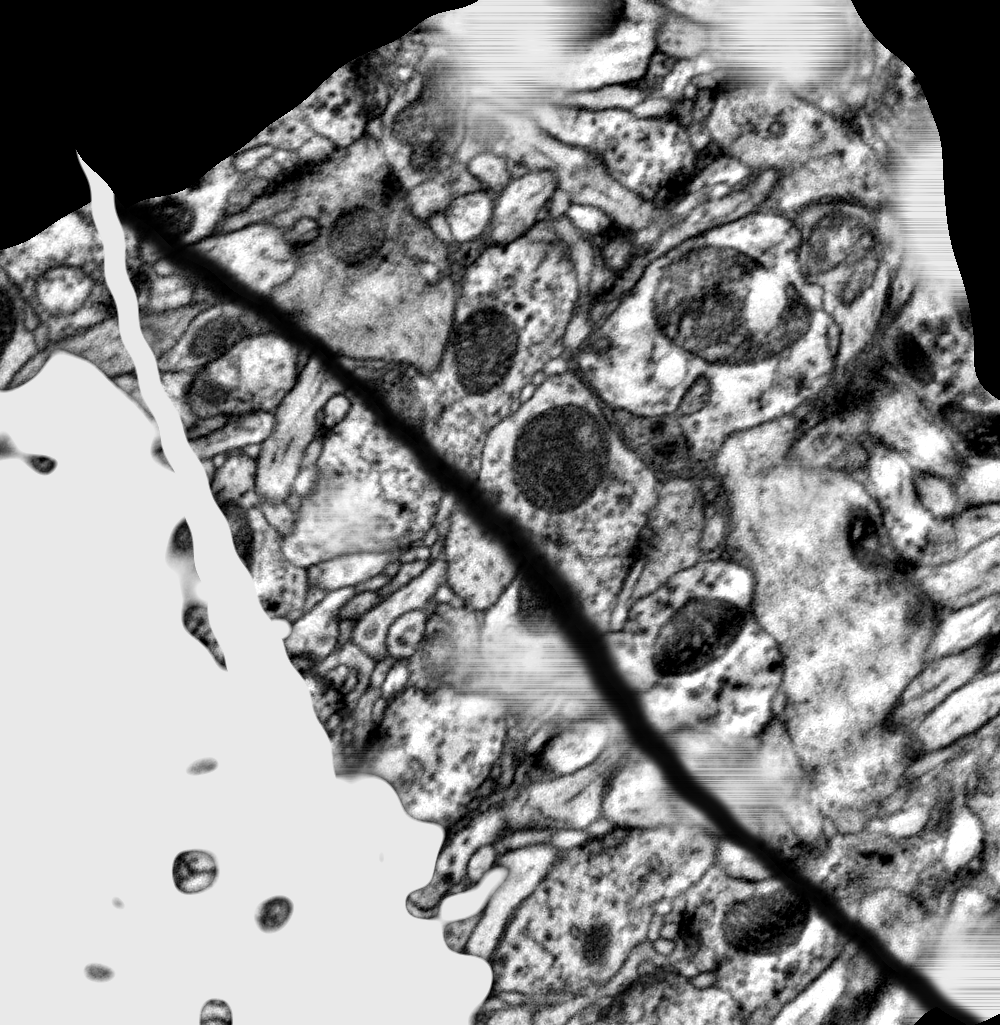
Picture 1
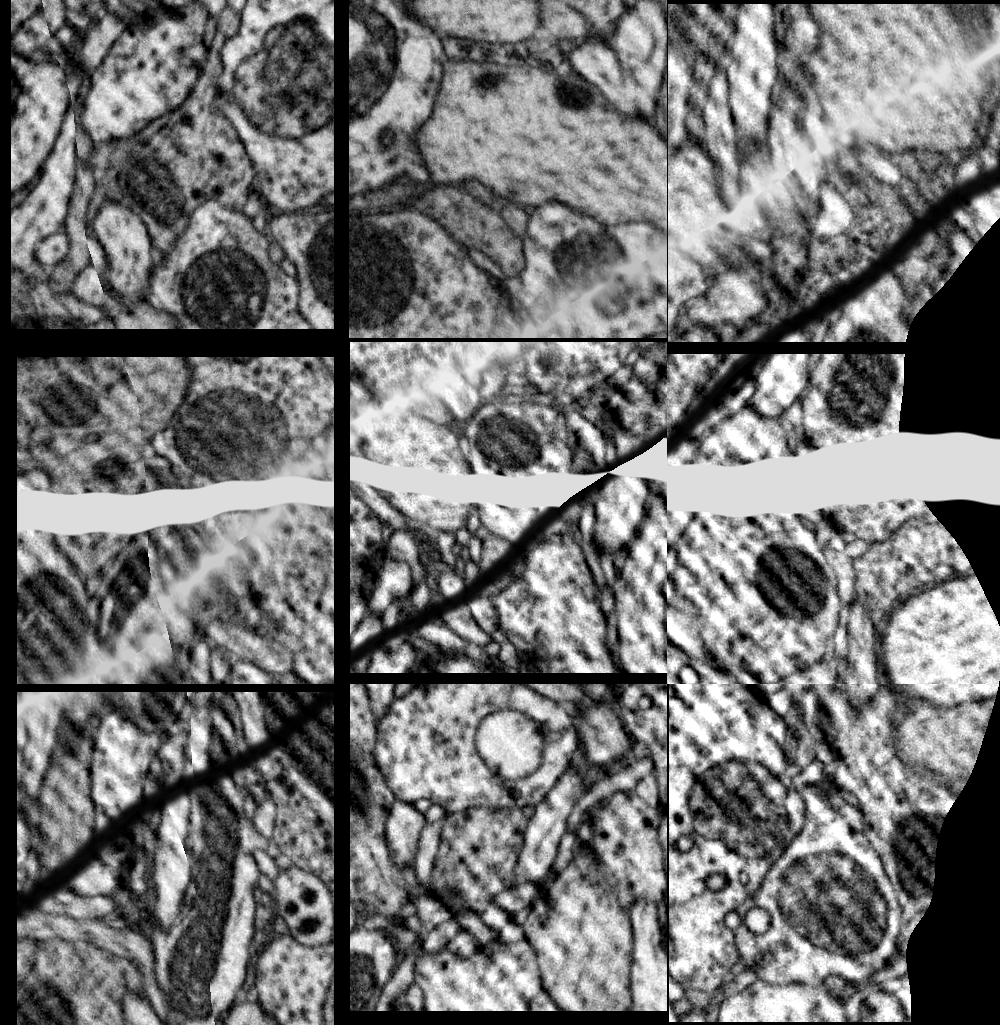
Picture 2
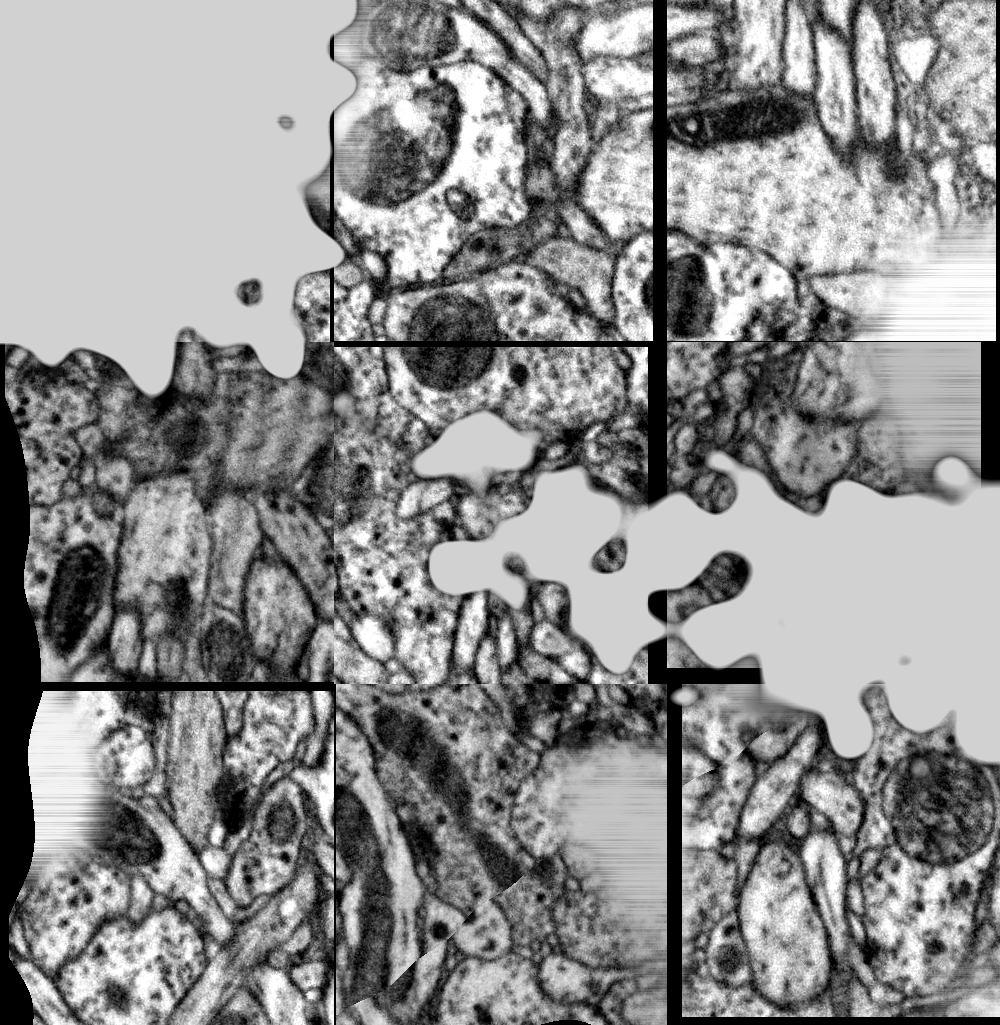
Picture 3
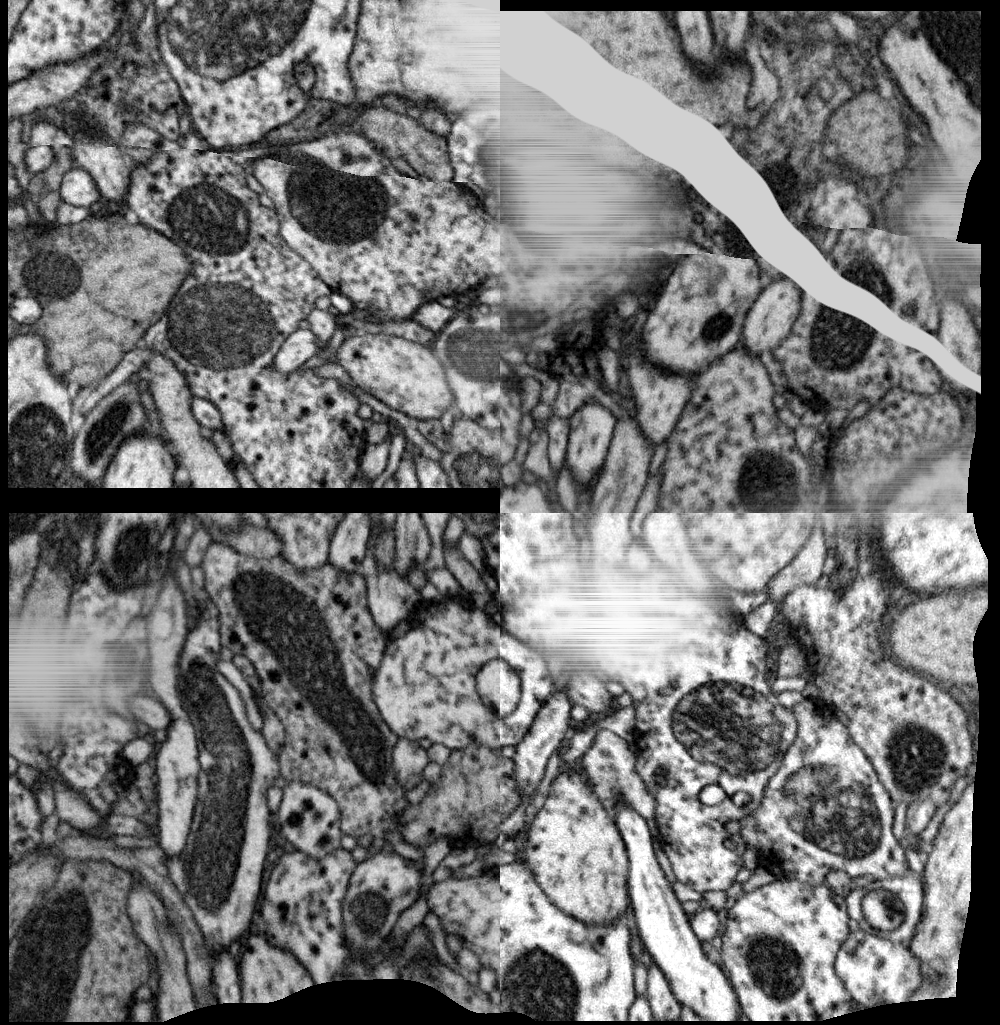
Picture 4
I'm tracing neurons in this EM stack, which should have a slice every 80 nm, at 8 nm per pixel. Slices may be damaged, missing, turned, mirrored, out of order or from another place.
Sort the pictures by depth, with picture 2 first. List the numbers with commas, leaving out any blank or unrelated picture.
2, 4, 1, 3

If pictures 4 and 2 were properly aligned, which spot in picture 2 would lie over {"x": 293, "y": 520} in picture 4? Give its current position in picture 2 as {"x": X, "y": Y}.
{"x": 312, "y": 637}

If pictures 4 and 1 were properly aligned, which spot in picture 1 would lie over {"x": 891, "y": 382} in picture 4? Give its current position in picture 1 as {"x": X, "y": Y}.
{"x": 732, "y": 999}

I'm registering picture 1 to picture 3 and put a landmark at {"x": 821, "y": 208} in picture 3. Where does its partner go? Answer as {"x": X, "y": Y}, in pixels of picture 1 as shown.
{"x": 853, "y": 703}

